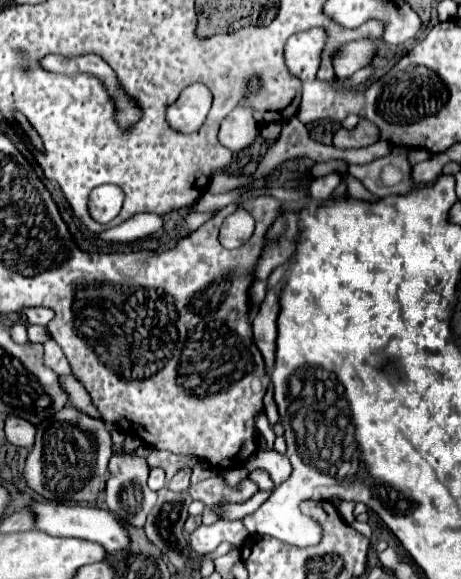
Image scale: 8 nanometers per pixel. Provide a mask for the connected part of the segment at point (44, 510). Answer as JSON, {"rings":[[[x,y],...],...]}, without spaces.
{"rings":[[[42,501],[32,503],[36,513],[36,529],[46,531],[54,537],[78,537],[88,539],[94,543],[100,543],[106,547],[106,551],[120,551],[124,545],[128,545],[128,529],[120,519],[116,519],[110,511],[98,509],[98,507],[86,507],[86,505],[72,505],[72,503],[56,503],[56,501]]]}

